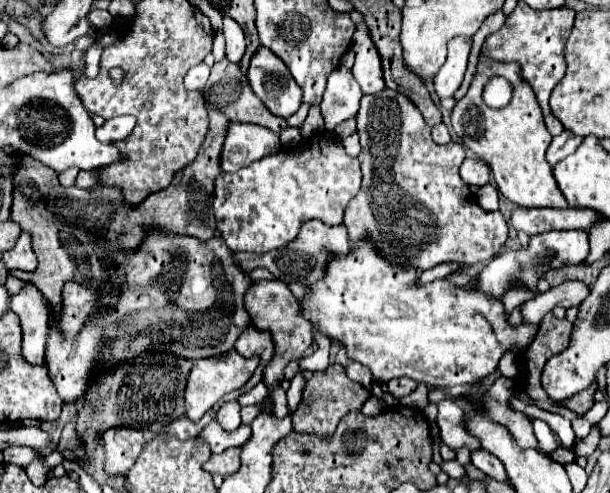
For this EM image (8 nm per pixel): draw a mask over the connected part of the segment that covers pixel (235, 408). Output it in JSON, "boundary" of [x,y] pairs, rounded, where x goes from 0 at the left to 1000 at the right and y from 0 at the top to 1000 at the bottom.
{"boundary":[[[369,815],[359,836],[356,836],[356,856],[369,868],[369,872],[385,872],[395,864],[395,840],[392,840],[395,824],[392,815]]]}

